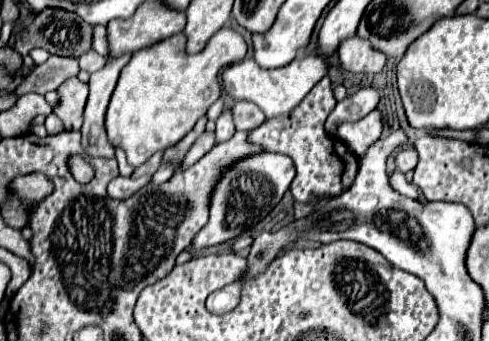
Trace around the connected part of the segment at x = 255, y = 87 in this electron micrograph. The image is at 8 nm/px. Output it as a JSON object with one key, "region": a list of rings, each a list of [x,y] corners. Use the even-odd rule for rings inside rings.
{"region":[[[299,56],[291,64],[275,70],[263,70],[255,60],[241,60],[229,68],[223,70],[223,86],[227,94],[235,100],[249,100],[257,104],[267,118],[275,118],[281,114],[289,114],[307,94],[309,90],[323,78],[327,76],[329,62],[325,56]]]}

